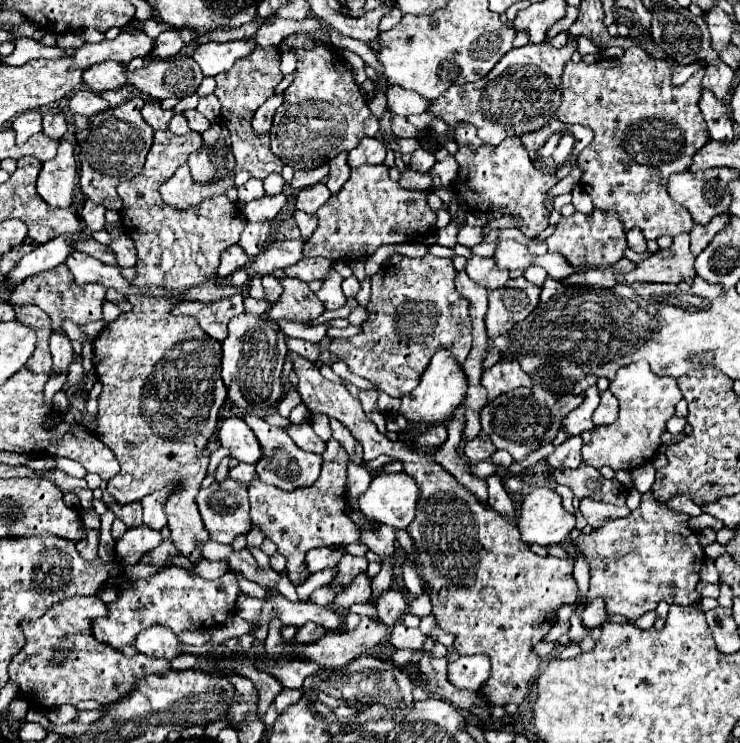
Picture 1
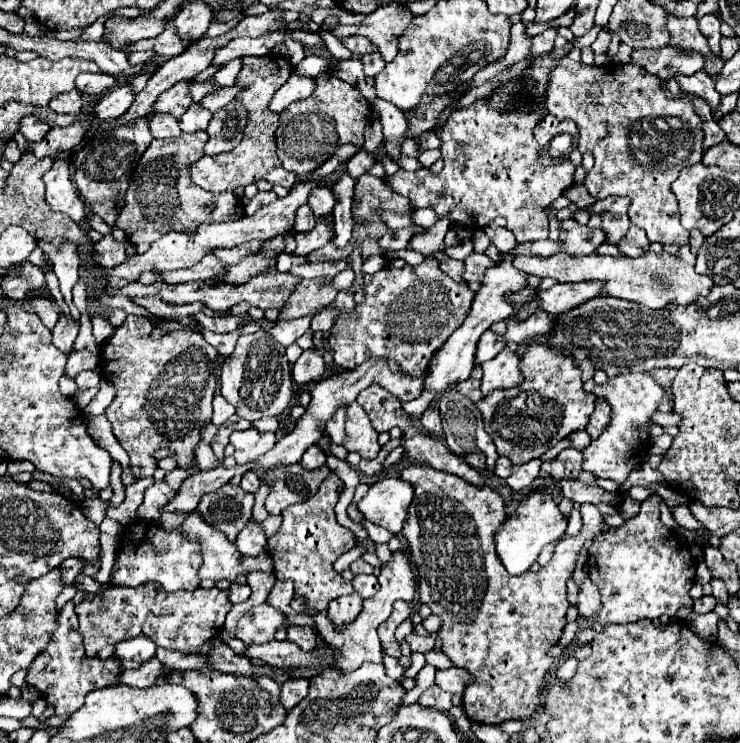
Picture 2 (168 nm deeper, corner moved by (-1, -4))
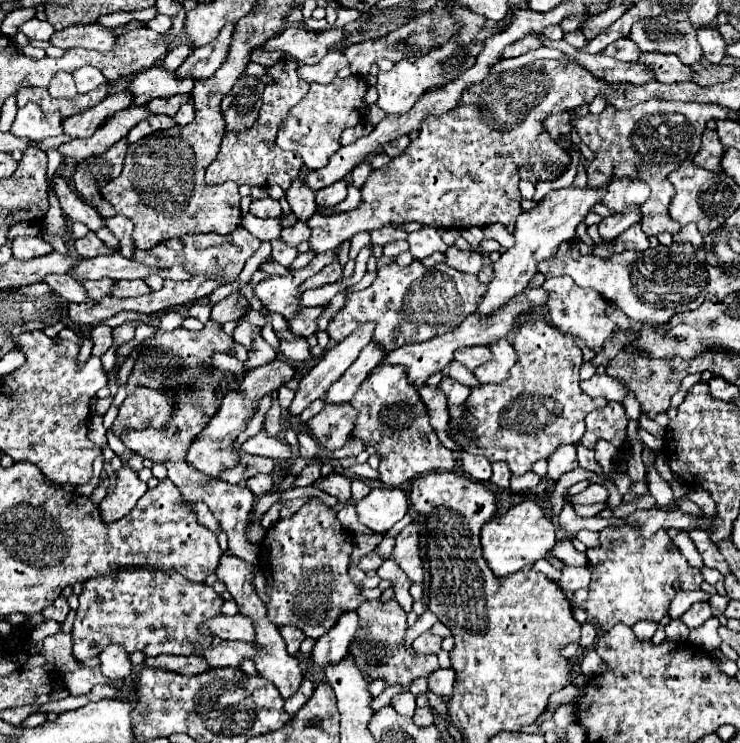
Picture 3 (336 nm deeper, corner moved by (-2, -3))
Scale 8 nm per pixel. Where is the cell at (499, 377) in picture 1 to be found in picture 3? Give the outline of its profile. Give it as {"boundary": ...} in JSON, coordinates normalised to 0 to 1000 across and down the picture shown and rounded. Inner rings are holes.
{"boundary":[[[672,456],[669,462],[661,462],[661,470],[666,480],[658,486],[658,491],[650,491],[642,499],[642,507],[650,515],[680,515],[688,510],[688,499],[699,486],[699,475],[688,456]]]}

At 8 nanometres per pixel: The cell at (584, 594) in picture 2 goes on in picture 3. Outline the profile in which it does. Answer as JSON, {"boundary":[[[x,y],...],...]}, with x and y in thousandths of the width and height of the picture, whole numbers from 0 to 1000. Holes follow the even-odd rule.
{"boundary":[[[764,763],[755,782],[764,798],[777,798],[782,793],[791,793],[796,790],[796,785],[799,785],[799,771],[793,763]]]}

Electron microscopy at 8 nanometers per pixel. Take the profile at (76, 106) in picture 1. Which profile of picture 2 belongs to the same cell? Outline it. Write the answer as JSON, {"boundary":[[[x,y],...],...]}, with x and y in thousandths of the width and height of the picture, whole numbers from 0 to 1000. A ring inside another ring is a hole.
{"boundary":[[[176,110],[173,113],[165,113],[165,116],[157,116],[151,124],[146,124],[130,140],[127,153],[135,162],[157,162],[157,159],[162,159],[176,145],[176,140],[181,137],[181,129],[184,129],[184,124],[178,121]]]}

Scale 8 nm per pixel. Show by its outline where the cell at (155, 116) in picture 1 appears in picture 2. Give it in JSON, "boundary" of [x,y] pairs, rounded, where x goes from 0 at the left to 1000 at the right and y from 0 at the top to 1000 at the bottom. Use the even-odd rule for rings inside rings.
{"boundary":[[[251,108],[251,110],[238,110],[230,121],[224,121],[222,127],[216,127],[219,132],[214,132],[211,137],[211,151],[230,151],[238,159],[243,153],[249,153],[249,148],[254,148],[254,143],[262,140],[259,129],[257,129],[257,113],[262,108]]]}

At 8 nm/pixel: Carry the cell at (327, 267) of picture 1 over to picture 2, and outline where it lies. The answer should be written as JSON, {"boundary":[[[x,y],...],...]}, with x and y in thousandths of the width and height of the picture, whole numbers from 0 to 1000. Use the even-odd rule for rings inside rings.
{"boundary":[[[381,341],[374,347],[374,365],[386,367],[386,358],[405,357],[415,354],[414,346],[400,345],[396,342]]]}

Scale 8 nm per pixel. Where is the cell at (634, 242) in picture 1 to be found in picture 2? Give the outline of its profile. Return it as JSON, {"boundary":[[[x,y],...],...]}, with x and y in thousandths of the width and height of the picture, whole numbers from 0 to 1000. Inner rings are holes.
{"boundary":[[[851,304],[851,310],[846,312],[846,320],[841,320],[841,326],[835,326],[835,336],[854,347],[870,342],[876,336],[876,331],[878,331],[878,326],[876,326],[870,310],[862,304]]]}

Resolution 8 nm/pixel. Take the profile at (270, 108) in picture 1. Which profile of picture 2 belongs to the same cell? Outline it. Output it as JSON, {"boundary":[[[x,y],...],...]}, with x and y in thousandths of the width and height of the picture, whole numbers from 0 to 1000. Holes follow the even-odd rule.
{"boundary":[[[395,97],[389,110],[370,127],[370,132],[365,137],[365,148],[368,151],[381,151],[389,140],[416,132],[424,124],[424,116],[427,116],[427,108],[422,102]]]}

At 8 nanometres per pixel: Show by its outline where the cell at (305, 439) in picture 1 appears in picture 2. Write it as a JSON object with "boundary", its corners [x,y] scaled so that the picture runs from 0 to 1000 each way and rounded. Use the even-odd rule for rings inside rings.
{"boundary":[[[419,600],[419,603],[411,608],[405,624],[408,624],[414,633],[427,633],[427,630],[438,627],[438,622],[441,622],[438,606],[432,606],[430,600]]]}

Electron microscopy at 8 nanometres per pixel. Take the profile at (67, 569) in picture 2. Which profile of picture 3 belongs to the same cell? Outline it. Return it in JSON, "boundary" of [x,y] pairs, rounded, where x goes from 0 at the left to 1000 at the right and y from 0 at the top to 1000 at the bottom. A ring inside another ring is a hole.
{"boundary":[[[80,801],[80,803],[77,803],[64,820],[58,820],[55,825],[58,825],[58,830],[64,830],[64,833],[72,833],[72,836],[85,838],[88,830],[91,830],[91,825],[93,825],[91,803],[88,803],[88,801]]]}

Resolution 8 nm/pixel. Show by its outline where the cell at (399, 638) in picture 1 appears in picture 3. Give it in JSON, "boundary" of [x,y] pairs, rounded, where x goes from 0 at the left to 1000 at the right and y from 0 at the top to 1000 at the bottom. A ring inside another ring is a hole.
{"boundary":[[[569,852],[561,863],[558,863],[558,873],[566,879],[591,879],[596,873],[596,857],[588,857],[582,852]]]}

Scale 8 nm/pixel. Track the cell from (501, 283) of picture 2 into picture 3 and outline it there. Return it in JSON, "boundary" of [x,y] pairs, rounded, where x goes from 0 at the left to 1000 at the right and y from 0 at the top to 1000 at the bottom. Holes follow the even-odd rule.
{"boundary":[[[766,252],[766,254],[753,254],[745,257],[728,279],[723,279],[715,287],[701,289],[701,297],[696,303],[696,330],[685,335],[669,354],[666,354],[666,376],[658,384],[658,392],[645,413],[647,427],[664,427],[669,419],[674,419],[680,410],[685,410],[693,400],[704,397],[712,386],[715,378],[726,367],[726,354],[747,349],[755,330],[761,324],[774,324],[777,322],[777,306],[791,295],[791,289],[799,284],[804,273],[809,273],[809,265],[815,265],[818,254],[780,254],[780,252]]]}

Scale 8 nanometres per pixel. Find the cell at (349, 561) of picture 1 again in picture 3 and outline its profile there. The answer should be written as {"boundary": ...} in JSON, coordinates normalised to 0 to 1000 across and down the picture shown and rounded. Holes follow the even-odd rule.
{"boundary":[[[499,744],[499,747],[493,747],[485,755],[485,766],[491,766],[491,769],[507,769],[507,766],[512,766],[515,758],[518,758],[518,752],[509,744]]]}

